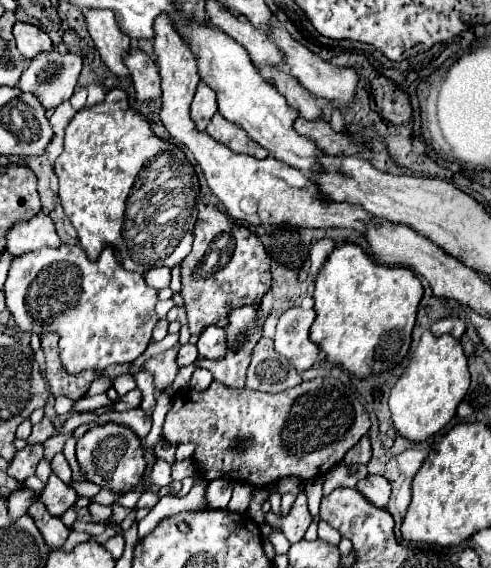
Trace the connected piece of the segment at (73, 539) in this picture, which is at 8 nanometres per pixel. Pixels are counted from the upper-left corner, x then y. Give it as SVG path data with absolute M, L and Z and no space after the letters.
M71 532L62 548L66 552L70 552L71 548L75 548L79 542L87 542L87 540L91 540L91 534L87 534L87 532Z

